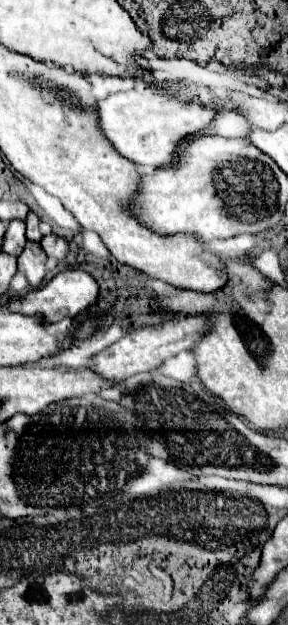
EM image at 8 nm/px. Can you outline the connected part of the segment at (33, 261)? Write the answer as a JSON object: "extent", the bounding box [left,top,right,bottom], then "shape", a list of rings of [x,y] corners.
{"extent":[18,240,46,288],"shape":[[[28,240],[22,254],[18,256],[18,270],[26,274],[32,288],[38,288],[46,274],[46,252],[38,242]]]}

